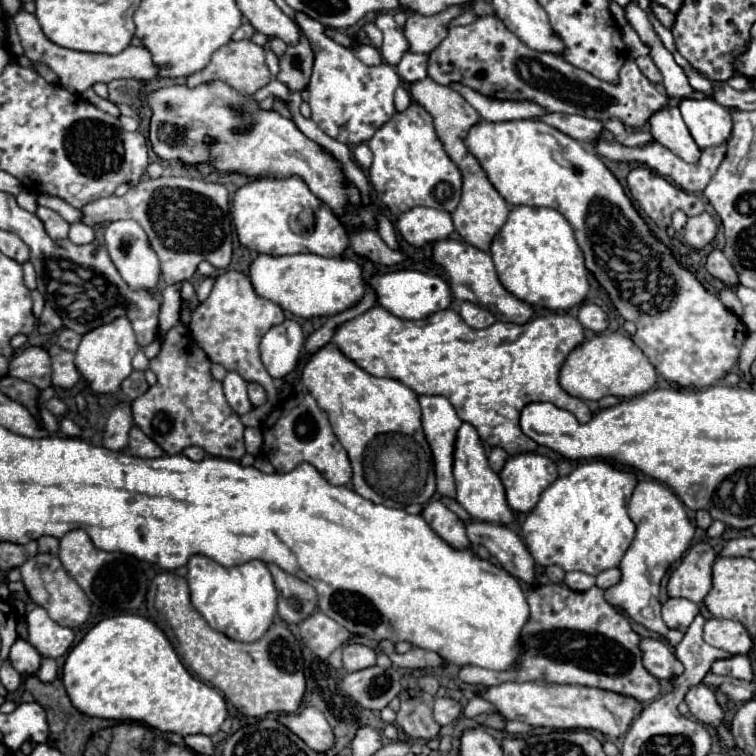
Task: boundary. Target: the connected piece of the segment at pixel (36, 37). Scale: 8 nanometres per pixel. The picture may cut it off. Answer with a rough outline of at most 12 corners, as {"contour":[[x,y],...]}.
{"contour":[[35,14],[13,16],[31,62],[47,64],[65,90],[83,94],[115,78],[153,80],[145,46],[91,54],[53,44]]}

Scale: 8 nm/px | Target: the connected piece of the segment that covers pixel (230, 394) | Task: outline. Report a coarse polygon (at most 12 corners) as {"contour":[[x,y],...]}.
{"contour":[[237,372],[225,376],[223,390],[233,412],[253,408],[247,382]]}

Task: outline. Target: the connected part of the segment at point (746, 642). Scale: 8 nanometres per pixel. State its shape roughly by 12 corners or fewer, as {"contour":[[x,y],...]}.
{"contour":[[709,618],[703,640],[747,654],[753,640],[741,622]]}

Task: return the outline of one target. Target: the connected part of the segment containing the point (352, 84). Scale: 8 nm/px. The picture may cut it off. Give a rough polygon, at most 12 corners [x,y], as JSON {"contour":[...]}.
{"contour":[[295,12],[315,56],[311,118],[367,142],[397,112],[397,70],[365,66]]}

